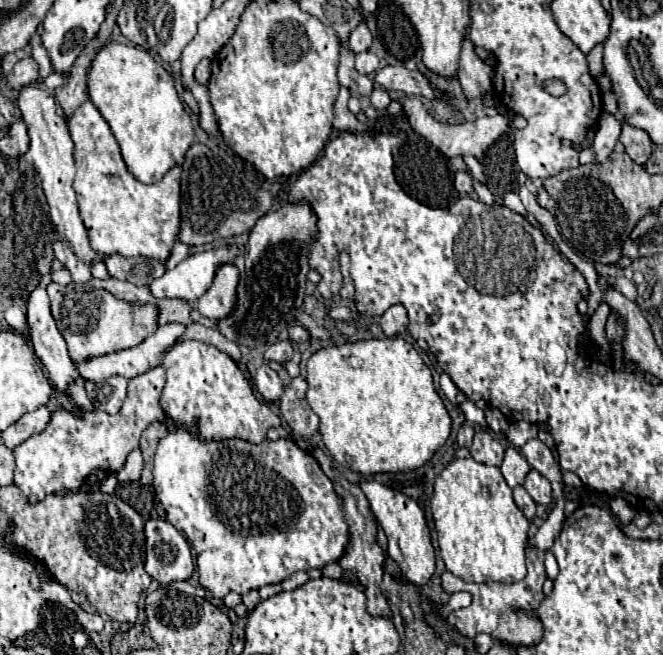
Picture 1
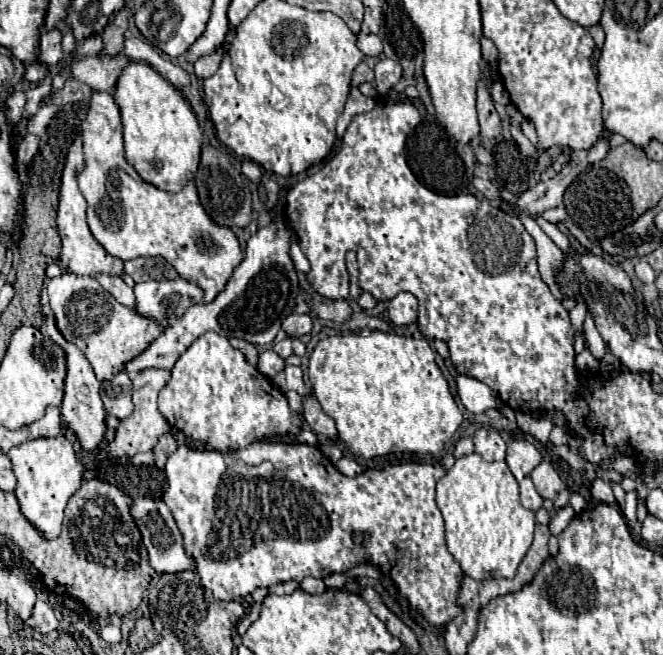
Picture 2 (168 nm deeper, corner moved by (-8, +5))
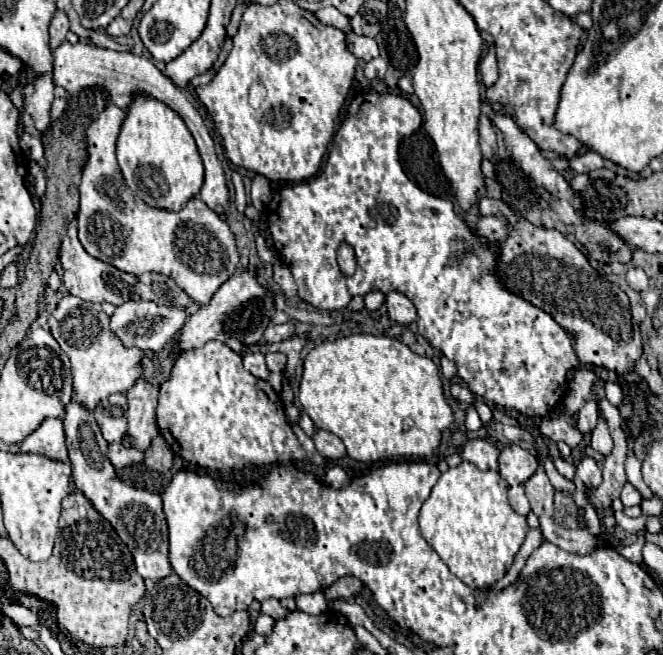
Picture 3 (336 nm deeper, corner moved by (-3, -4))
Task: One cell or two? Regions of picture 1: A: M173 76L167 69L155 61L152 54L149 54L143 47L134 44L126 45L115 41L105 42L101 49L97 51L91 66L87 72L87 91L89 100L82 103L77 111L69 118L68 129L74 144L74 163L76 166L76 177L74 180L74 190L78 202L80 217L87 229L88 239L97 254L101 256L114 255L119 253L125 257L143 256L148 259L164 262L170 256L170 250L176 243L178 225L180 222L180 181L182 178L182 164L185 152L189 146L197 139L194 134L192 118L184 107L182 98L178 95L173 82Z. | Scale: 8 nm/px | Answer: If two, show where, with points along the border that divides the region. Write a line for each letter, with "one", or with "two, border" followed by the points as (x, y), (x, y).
A: two, border (89, 100), (108, 125), (126, 168), (138, 180), (156, 182), (174, 165), (181, 166)

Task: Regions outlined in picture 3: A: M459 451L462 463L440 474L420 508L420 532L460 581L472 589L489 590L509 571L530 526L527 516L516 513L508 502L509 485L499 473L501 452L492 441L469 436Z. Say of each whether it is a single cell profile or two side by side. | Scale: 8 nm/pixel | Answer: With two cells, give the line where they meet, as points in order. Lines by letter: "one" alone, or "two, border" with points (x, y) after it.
A: two, border (463, 460), (471, 462), (481, 470), (498, 470)

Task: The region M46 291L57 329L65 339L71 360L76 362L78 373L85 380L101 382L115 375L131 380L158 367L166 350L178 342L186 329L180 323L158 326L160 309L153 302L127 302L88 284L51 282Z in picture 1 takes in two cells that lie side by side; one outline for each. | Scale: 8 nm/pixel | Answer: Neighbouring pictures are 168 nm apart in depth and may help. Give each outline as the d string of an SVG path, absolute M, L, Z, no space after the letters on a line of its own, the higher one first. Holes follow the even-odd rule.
M51 282L46 291L49 294L53 319L74 362L130 349L158 329L160 309L153 302L127 302L104 289L75 282L67 285Z
M169 323L168 325L158 326L157 331L153 335L147 337L142 343L135 345L135 347L76 362L77 371L83 379L89 381L101 382L115 375L121 375L121 377L131 380L133 377L137 377L137 375L141 375L149 371L149 369L162 364L162 358L166 350L171 349L175 345L175 342L178 342L178 337L185 332L185 329L185 326L180 325L180 323Z

